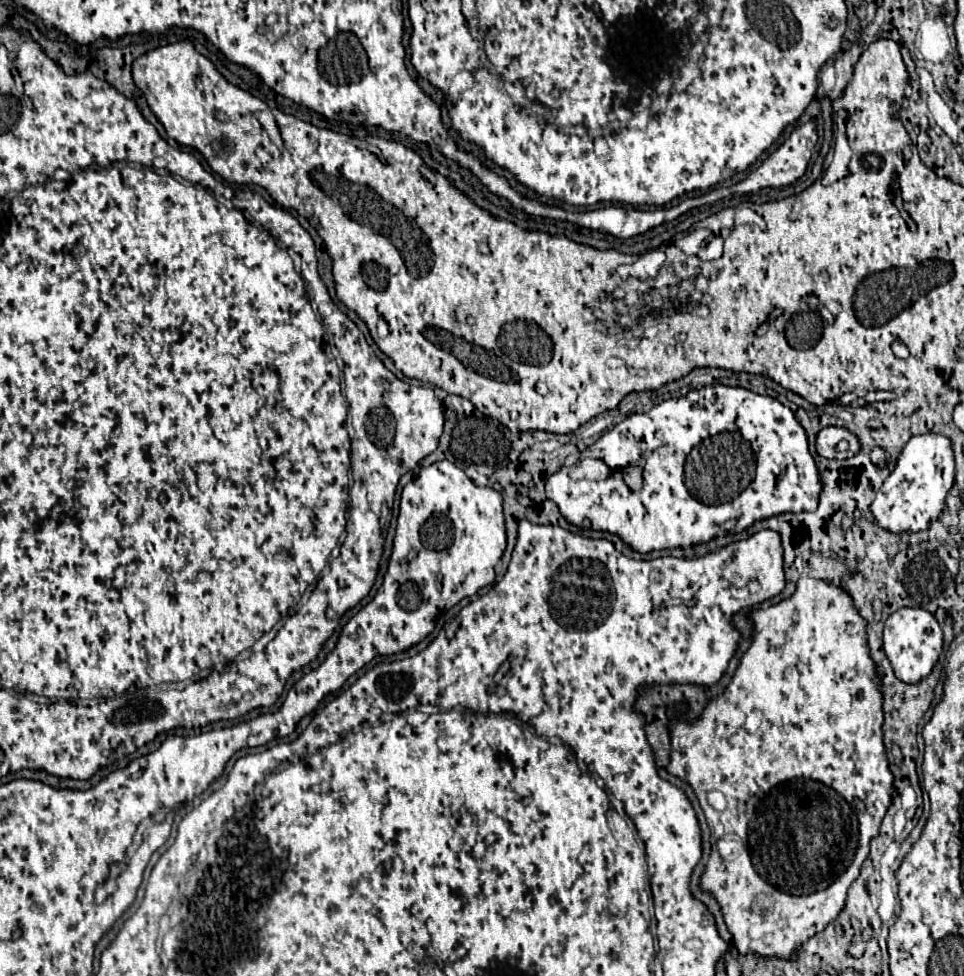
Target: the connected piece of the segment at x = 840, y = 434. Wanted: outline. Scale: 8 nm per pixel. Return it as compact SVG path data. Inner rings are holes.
M825 427L817 433L815 449L821 457L827 457L827 459L849 459L851 455L855 455L859 451L859 441L851 431L847 431L843 427ZM841 439L845 439L849 443L849 449L843 451L843 453L835 451L835 445Z

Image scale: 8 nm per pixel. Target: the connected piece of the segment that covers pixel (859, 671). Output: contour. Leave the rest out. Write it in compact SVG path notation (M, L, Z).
M803 573L797 581L797 591L789 599L781 601L775 607L753 611L751 621L755 627L753 643L751 643L749 651L743 655L741 665L737 667L725 693L711 699L703 711L703 717L693 725L671 717L671 763L669 763L667 771L671 775L681 777L683 781L687 781L693 787L693 791L701 803L701 809L705 813L713 811L713 807L707 803L707 793L713 789L721 791L727 797L727 805L729 805L729 811L721 815L721 823L727 827L731 821L725 821L725 819L735 817L737 819L737 833L741 837L745 835L745 839L743 839L745 853L739 855L735 861L723 861L719 851L713 847L709 863L707 863L705 873L701 877L703 891L713 893L713 897L721 905L727 929L733 935L733 943L735 943L737 951L741 955L759 953L763 957L789 957L795 953L795 949L801 943L805 943L815 933L823 931L825 925L829 925L843 909L847 889L859 877L859 869L869 855L869 841L879 833L879 825L883 821L883 815L891 805L893 775L887 765L887 755L885 755L883 735L881 735L883 695L879 695L879 679L875 679L875 663L871 663L871 657L867 651L865 623L863 623L863 617L857 615L857 611L851 603L851 597L845 591L839 591L839 587L835 587L835 585L823 583L821 579L811 579L807 573Z

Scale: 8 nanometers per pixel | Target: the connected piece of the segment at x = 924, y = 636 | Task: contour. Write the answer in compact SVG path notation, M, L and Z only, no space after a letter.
M903 607L885 623L883 649L897 679L901 679L903 683L919 683L933 671L935 663L939 661L939 655L943 651L943 631L929 611Z

